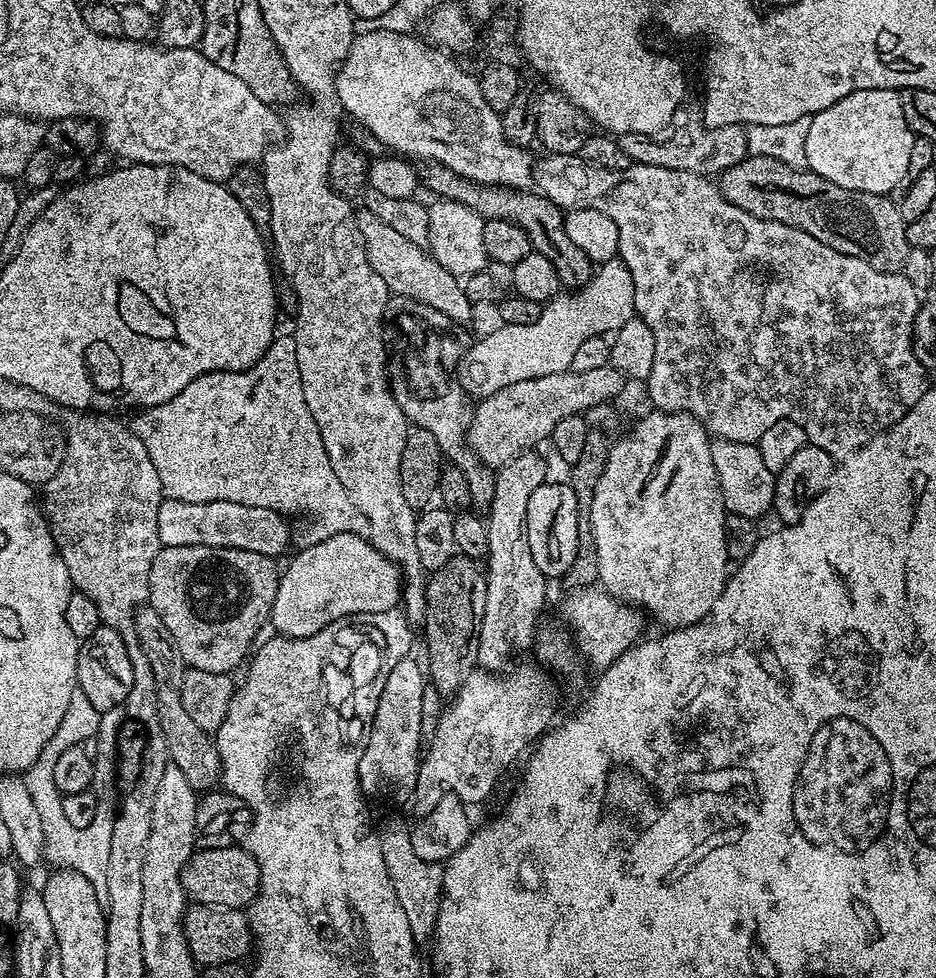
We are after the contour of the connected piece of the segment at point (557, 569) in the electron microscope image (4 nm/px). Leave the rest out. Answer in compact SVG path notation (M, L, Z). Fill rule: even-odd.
M545 482L538 486L534 494L530 495L526 527L534 564L547 578L563 577L574 562L574 554L578 554L578 498L574 498L571 483Z

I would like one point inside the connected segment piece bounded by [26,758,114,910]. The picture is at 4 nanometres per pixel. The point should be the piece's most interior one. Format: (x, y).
(88, 849)

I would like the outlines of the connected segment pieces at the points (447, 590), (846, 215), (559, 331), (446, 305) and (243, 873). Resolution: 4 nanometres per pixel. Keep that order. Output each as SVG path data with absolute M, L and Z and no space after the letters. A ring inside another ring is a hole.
M463 554L452 556L446 566L427 577L424 585L426 611L422 624L428 638L426 672L431 687L437 688L441 697L455 696L460 683L473 667L472 655L486 611L486 592L485 569L473 557Z
M749 154L745 160L719 173L718 187L722 198L738 210L746 210L754 218L762 218L770 222L782 222L786 226L794 226L810 238L818 238L826 246L838 250L842 254L850 254L854 258L862 258L874 266L879 272L900 272L906 262L908 253L908 239L906 238L907 224L904 223L900 213L899 203L891 200L891 195L870 194L858 190L848 190L836 186L826 178L814 172L809 172L807 167L795 168L786 162L778 162L769 156L753 156Z
M619 258L608 260L599 265L592 279L583 288L555 296L543 305L538 322L530 322L530 326L500 324L489 336L482 337L469 350L468 361L461 372L459 369L458 379L473 397L483 398L506 386L514 386L514 382L526 382L530 378L546 378L546 374L567 372L574 362L574 353L578 351L578 346L582 346L582 342L586 342L586 338L619 332L628 320L633 319L635 311L634 282L630 278L630 270Z
M367 210L357 211L354 219L360 241L366 250L366 258L370 266L374 266L378 278L386 282L389 293L405 296L407 300L415 300L417 304L423 304L425 309L433 308L445 312L448 319L457 325L464 324L471 318L474 308L466 298L461 281L433 260L423 247L410 242L408 238L398 234L398 230L386 226L386 222L374 218L374 214Z
M204 848L193 851L180 875L185 897L197 904L210 904L225 910L244 910L260 891L260 871L247 848Z

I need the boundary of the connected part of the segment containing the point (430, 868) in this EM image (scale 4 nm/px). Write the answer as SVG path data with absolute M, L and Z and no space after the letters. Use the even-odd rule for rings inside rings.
M392 820L384 833L379 833L382 862L386 862L386 874L390 874L390 882L394 886L394 894L398 894L398 902L402 902L402 910L406 910L406 922L410 922L410 934L417 945L431 941L436 927L436 915L440 905L442 872L437 865L427 864L412 849L412 833L400 820Z

